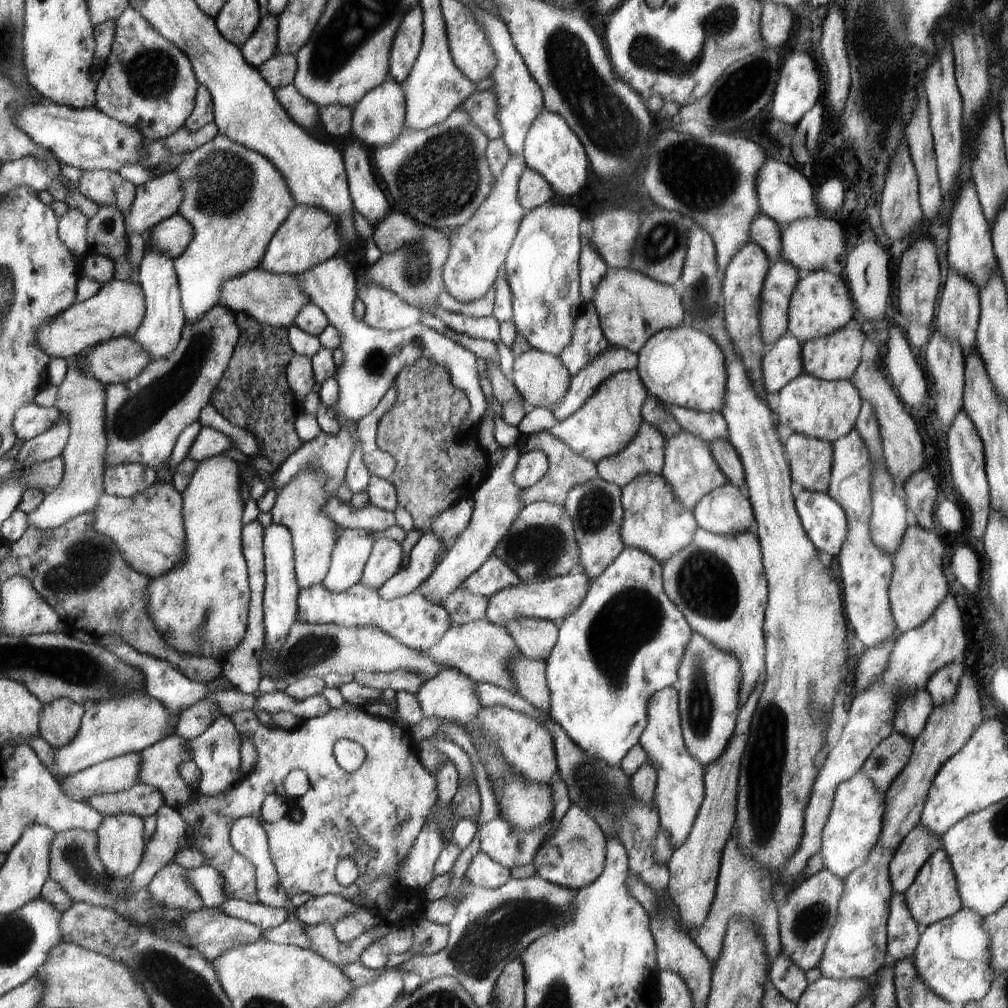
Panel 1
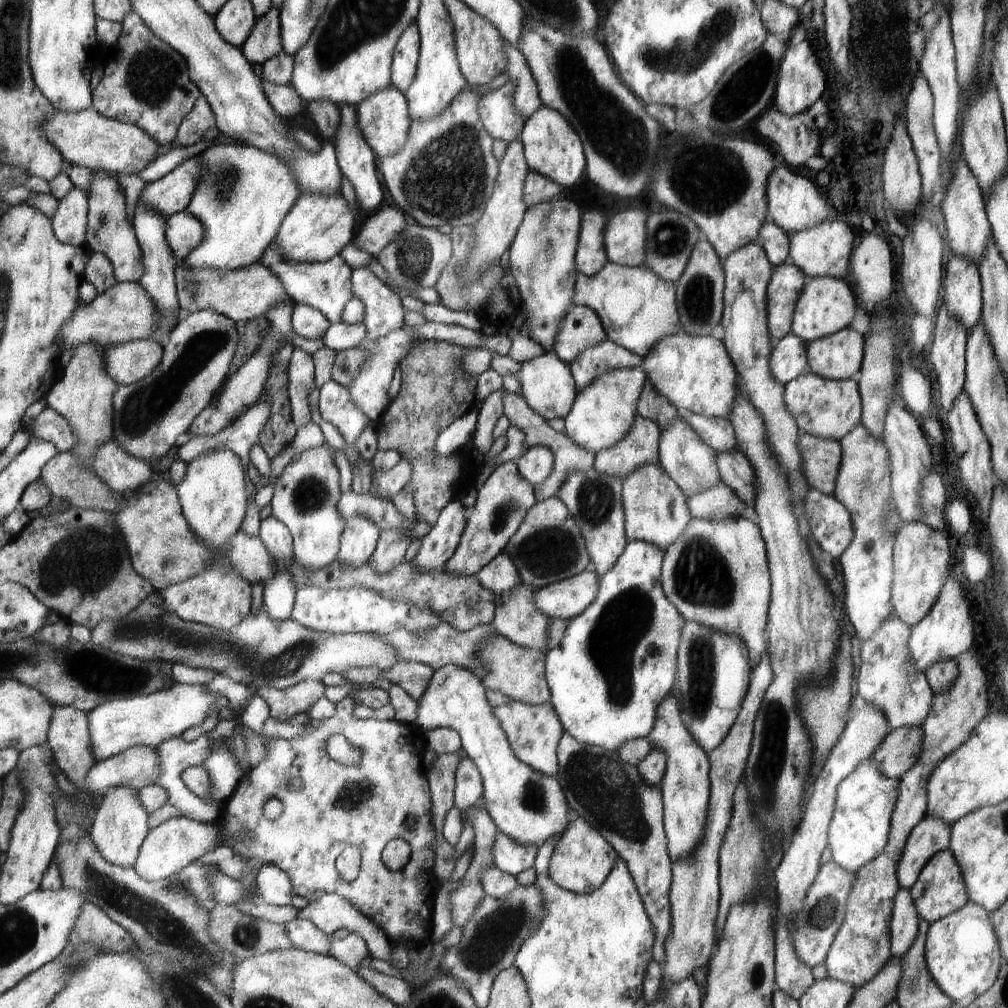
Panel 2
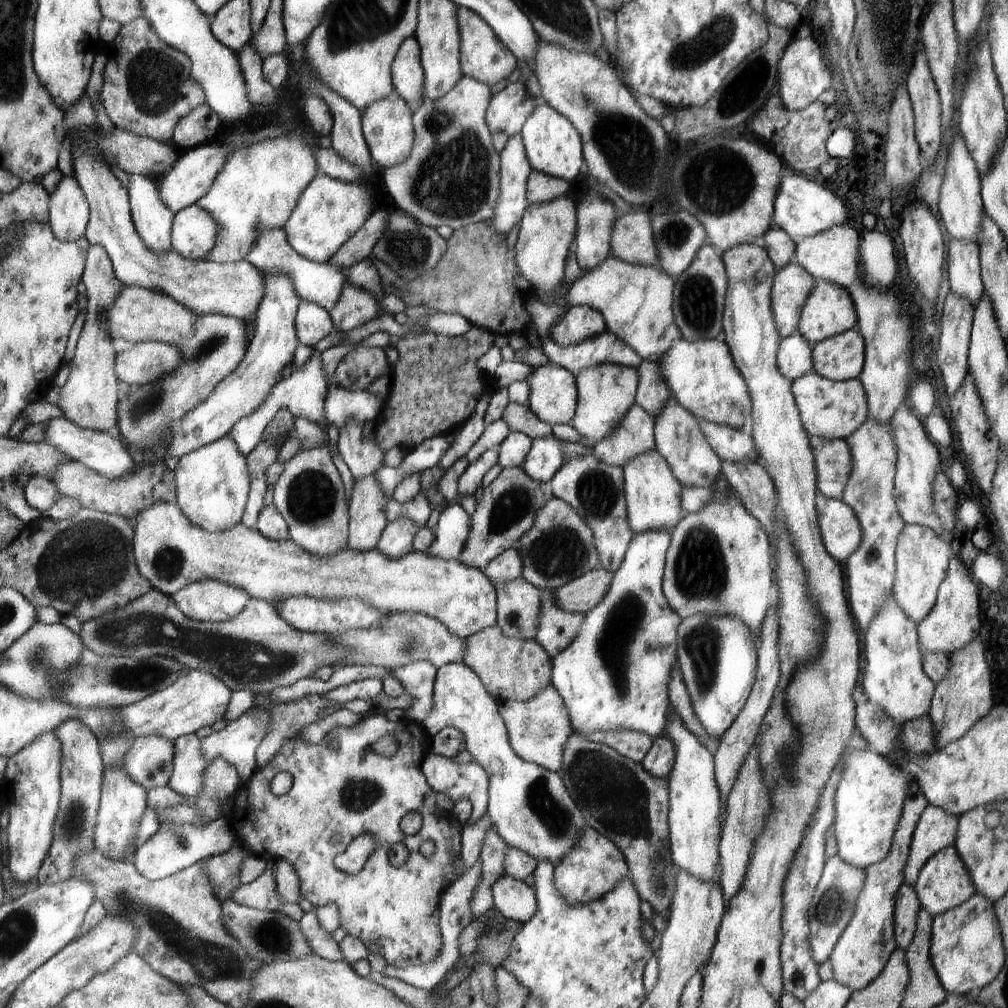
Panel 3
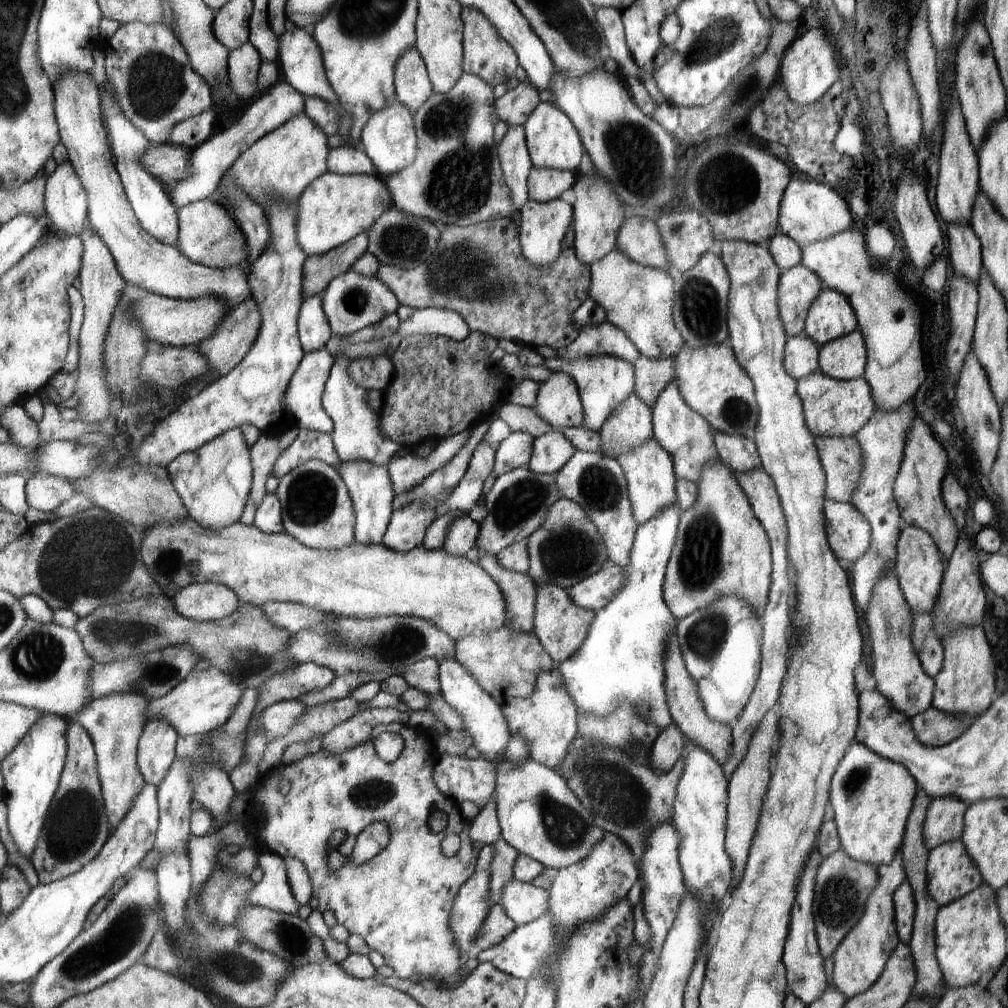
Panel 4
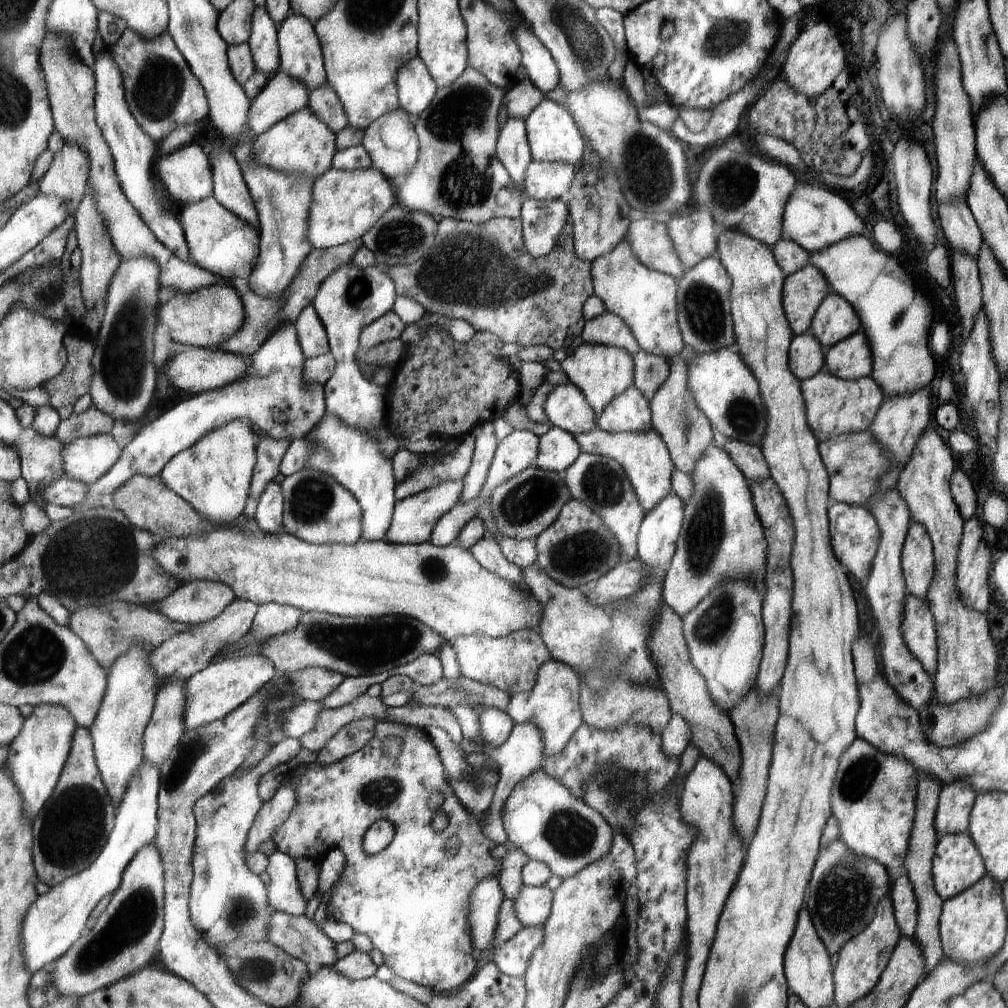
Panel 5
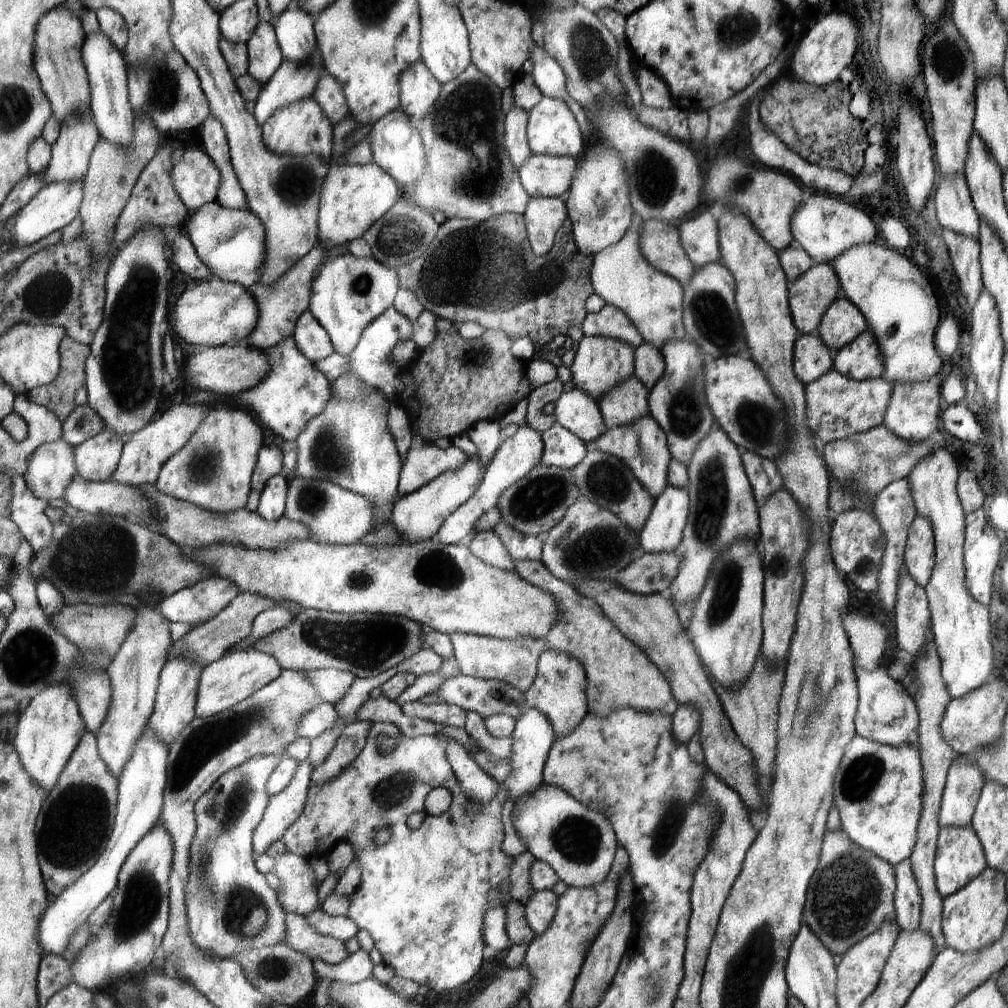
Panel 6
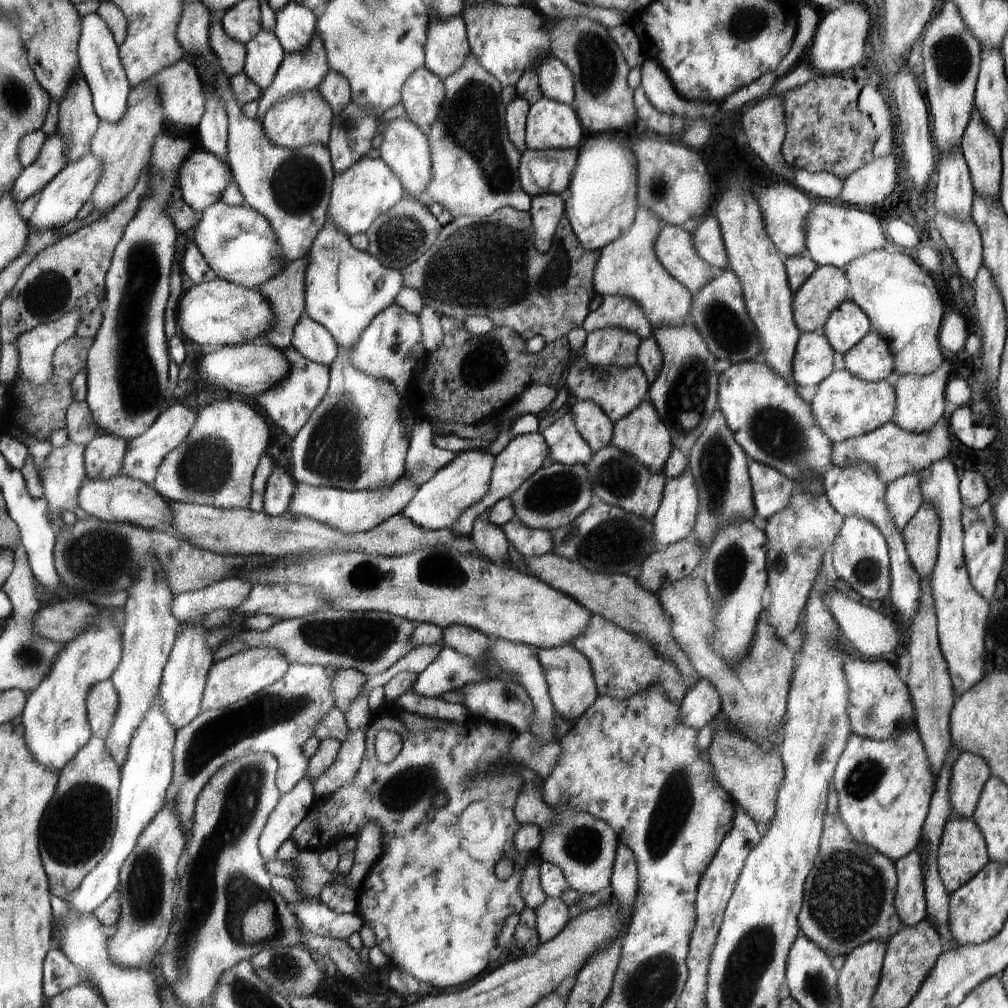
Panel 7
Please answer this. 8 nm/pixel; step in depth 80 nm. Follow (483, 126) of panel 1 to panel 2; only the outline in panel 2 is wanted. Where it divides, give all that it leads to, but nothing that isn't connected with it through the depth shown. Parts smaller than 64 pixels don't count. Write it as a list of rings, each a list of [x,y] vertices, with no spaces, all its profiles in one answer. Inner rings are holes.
[[[504,84],[497,90],[487,90],[480,96],[480,122],[488,134],[495,140],[504,140],[509,144],[519,139],[526,125],[524,118],[512,106],[514,86]]]

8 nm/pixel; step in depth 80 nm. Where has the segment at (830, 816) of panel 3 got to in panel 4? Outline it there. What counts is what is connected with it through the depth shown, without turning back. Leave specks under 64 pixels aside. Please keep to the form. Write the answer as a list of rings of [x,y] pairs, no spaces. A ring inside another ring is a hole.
[[[813,851],[811,860],[799,881],[797,902],[792,912],[790,936],[783,951],[783,960],[787,971],[787,983],[789,984],[788,990],[790,993],[794,993],[794,996],[799,997],[805,1005],[822,999],[826,993],[826,988],[828,988],[828,980],[826,980],[826,972],[824,972],[824,960],[822,960],[820,944],[817,940],[815,919],[812,911],[815,874],[821,860],[822,856]],[[814,855],[817,856],[816,859],[813,858]]]

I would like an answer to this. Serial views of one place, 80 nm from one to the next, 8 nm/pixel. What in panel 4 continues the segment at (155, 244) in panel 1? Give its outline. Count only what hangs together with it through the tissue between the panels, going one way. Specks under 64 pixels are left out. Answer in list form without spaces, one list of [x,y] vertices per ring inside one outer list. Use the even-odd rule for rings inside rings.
[[[212,199],[185,204],[178,209],[179,242],[176,248],[187,258],[198,264],[212,268],[229,269],[230,267],[248,268],[249,248],[244,232],[233,214],[220,203]]]

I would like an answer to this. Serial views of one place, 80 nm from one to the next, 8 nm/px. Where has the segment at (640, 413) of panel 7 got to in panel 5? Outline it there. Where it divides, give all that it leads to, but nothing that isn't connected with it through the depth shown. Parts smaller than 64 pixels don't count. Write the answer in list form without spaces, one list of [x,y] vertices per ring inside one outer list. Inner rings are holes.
[[[652,426],[652,430],[641,433],[613,433],[596,428],[592,432],[576,435],[576,438],[582,452],[612,457],[623,465],[631,479],[631,485],[635,489],[639,503],[643,505],[645,516],[672,494],[671,480],[676,468],[667,444],[664,444],[663,437],[654,430],[654,426]]]

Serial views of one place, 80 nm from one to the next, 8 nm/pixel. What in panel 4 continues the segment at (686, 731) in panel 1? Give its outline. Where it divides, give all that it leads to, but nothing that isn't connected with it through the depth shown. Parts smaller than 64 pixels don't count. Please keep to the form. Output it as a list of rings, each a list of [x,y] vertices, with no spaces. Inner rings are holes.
[[[720,595],[715,601],[691,612],[677,621],[676,634],[682,648],[688,672],[695,678],[701,697],[705,702],[705,711],[717,721],[731,725],[736,722],[743,708],[754,694],[759,672],[762,670],[763,623],[761,615],[740,595]]]

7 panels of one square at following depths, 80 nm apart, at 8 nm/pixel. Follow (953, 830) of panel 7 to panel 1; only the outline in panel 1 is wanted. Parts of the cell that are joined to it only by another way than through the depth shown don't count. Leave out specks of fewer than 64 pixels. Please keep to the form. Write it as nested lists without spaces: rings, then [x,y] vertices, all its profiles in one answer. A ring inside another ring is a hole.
[[[940,849],[924,864],[915,883],[904,892],[910,906],[911,916],[920,927],[928,927],[957,915],[963,909],[963,900],[959,894],[958,882],[951,866],[951,860],[944,849]]]

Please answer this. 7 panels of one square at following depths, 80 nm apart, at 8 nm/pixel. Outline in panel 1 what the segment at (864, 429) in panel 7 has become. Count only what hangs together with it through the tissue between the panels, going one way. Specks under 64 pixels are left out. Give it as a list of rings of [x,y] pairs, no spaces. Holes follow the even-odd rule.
[[[805,373],[774,396],[773,412],[776,412],[776,420],[786,431],[803,433],[833,444],[854,428],[858,412],[861,412],[860,404],[860,396],[848,380],[828,381]]]

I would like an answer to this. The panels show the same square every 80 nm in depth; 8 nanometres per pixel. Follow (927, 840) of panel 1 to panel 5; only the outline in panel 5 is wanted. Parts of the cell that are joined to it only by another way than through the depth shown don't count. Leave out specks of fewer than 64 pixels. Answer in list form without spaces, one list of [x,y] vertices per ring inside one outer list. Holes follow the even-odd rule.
[[[966,781],[945,784],[939,794],[935,825],[939,836],[942,833],[966,833],[970,826],[977,790]]]

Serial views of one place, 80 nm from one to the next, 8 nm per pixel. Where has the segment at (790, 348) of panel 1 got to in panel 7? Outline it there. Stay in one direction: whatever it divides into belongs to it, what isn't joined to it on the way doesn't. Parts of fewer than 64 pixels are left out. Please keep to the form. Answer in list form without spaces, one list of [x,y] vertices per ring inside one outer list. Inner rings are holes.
[[[827,332],[802,333],[794,358],[794,384],[799,386],[818,386],[831,375],[834,350],[827,339]]]

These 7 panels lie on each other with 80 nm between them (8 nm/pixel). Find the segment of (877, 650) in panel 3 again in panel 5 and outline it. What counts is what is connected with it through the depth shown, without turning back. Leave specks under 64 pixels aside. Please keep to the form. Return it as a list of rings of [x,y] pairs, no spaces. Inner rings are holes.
[[[894,487],[888,491],[883,499],[875,506],[870,505],[870,511],[875,515],[882,530],[882,545],[879,547],[871,574],[867,578],[865,592],[876,616],[876,624],[882,630],[882,668],[884,678],[896,689],[901,699],[911,704],[917,711],[924,708],[931,694],[934,693],[935,684],[930,675],[925,671],[921,662],[910,652],[901,633],[901,618],[903,615],[904,599],[907,586],[901,567],[901,552],[907,535],[907,530],[912,524],[907,501]]]

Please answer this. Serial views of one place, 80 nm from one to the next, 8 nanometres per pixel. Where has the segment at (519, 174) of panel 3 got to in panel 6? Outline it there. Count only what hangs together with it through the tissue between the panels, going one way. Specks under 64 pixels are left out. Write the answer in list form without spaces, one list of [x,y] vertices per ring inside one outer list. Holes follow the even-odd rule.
[[[514,105],[506,114],[503,144],[517,168],[531,155],[527,141],[528,119],[529,111],[518,105]]]

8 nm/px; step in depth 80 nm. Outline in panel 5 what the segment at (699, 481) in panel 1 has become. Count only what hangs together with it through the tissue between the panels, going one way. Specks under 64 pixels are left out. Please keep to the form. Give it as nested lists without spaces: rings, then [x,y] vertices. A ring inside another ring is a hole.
[[[678,355],[670,360],[671,374],[659,388],[656,396],[650,400],[651,416],[654,418],[654,430],[663,437],[664,444],[670,450],[675,468],[690,475],[704,452],[712,446],[716,437],[714,426],[704,411],[696,404],[696,399],[689,387],[689,366],[687,361]]]

